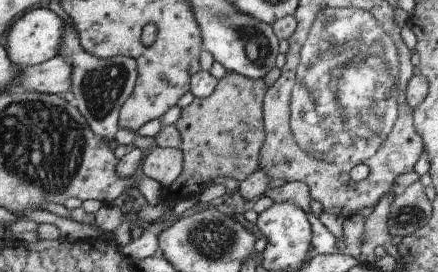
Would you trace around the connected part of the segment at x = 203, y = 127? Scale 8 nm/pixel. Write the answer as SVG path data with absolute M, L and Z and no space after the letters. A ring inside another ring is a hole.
M228 72L223 79L217 81L217 86L211 96L203 99L195 98L191 105L181 111L181 117L175 125L181 135L184 165L178 181L170 185L170 188L163 187L163 201L178 203L190 195L197 195L199 191L203 192L206 187L209 187L209 182L223 175L242 181L253 171L257 171L257 167L260 165L259 157L266 139L262 111L267 89L269 89L269 85L267 85L265 77L249 79L249 77Z

